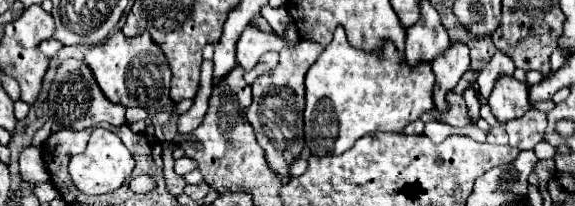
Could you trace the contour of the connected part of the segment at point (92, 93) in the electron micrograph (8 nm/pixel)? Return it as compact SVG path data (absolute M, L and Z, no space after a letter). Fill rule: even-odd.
M68 58L56 68L56 76L48 90L48 122L34 134L32 144L42 146L52 132L58 132L62 128L84 130L96 126L98 122L110 122L112 126L122 126L126 122L124 110L126 108L122 104L112 104L110 100L106 100L106 96L94 82L92 68L84 60Z

